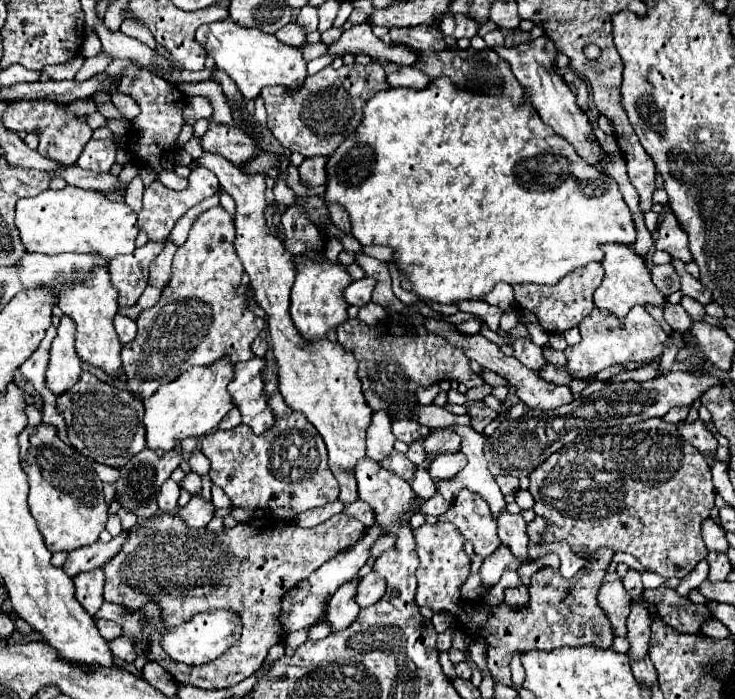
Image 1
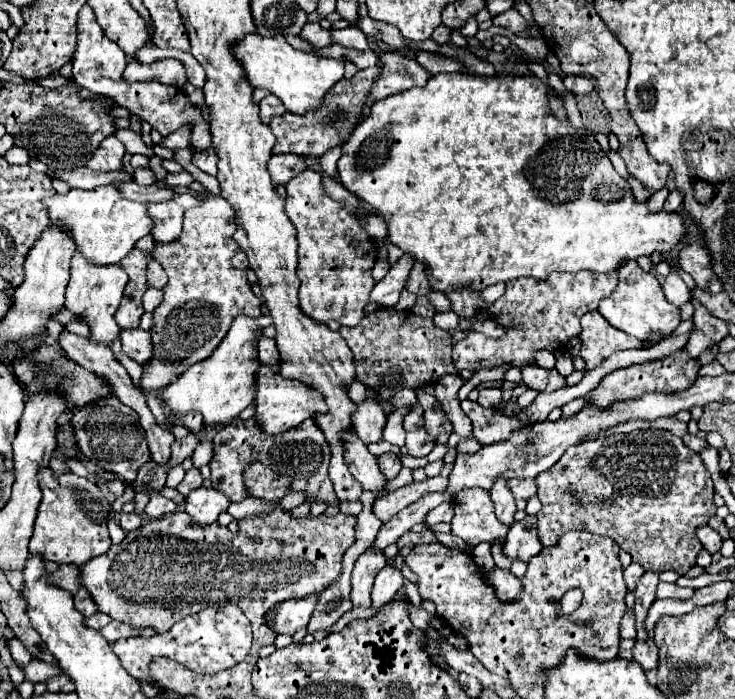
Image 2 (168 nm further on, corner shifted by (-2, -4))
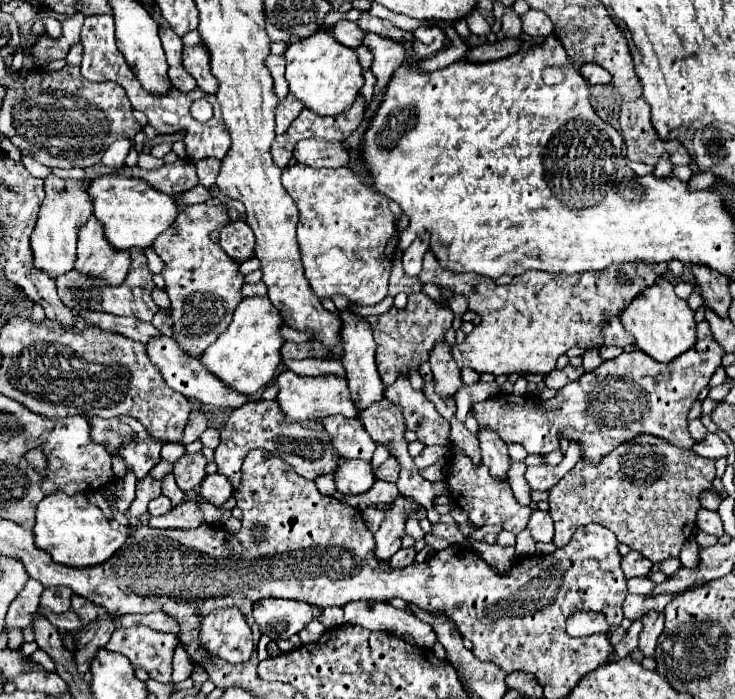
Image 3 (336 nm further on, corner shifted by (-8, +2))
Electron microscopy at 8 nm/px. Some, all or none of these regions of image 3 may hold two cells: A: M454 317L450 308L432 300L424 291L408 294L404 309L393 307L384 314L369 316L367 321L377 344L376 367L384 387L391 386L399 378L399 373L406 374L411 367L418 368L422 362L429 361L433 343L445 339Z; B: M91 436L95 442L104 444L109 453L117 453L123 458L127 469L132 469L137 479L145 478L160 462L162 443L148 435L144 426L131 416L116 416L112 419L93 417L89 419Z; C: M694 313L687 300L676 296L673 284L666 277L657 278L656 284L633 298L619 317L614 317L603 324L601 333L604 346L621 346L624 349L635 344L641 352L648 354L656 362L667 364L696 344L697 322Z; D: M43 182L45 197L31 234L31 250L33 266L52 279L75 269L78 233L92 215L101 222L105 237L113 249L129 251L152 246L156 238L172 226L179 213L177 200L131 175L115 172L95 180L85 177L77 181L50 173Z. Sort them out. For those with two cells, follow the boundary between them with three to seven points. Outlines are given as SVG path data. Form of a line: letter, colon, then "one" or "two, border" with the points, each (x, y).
A: one
B: one
C: two, border (619, 317), (618, 319), (621, 324), (632, 335), (634, 343)
D: two, border (92, 179), (87, 191), (92, 198), (93, 214)

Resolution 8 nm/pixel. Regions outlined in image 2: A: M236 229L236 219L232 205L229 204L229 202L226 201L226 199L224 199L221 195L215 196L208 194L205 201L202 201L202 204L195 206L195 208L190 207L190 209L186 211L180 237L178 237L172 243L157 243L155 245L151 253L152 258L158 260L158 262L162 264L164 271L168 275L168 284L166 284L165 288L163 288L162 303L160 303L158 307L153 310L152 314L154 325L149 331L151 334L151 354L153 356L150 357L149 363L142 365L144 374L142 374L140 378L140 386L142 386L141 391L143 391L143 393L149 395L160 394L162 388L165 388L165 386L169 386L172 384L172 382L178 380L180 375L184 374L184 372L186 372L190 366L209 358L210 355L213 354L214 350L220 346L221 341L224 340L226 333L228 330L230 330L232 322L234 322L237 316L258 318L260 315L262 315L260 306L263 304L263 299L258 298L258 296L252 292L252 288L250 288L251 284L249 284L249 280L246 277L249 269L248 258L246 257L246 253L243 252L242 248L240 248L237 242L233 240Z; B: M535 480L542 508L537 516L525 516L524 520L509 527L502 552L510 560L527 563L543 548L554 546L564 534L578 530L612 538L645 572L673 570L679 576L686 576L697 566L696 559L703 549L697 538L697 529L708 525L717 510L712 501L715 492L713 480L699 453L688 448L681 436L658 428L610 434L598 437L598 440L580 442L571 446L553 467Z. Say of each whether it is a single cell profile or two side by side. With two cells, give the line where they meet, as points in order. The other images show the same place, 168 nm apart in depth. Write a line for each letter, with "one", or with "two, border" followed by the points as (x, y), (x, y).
A: one
B: two, border (537, 516), (536, 535), (543, 547)

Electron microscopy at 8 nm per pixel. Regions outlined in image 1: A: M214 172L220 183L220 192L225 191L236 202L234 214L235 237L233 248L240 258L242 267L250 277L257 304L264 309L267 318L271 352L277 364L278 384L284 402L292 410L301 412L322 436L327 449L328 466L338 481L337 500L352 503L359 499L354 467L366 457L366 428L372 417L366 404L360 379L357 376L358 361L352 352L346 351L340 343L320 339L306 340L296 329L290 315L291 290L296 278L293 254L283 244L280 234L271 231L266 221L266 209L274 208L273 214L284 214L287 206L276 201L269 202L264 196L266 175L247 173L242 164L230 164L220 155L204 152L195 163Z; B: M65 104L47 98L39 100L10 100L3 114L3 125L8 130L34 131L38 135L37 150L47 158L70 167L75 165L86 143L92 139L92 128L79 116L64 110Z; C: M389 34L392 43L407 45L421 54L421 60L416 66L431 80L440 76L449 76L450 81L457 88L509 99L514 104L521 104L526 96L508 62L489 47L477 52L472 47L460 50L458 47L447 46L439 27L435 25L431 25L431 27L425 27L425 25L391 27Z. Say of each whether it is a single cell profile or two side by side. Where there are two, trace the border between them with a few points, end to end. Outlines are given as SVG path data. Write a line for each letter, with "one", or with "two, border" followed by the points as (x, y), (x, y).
A: one
B: one
C: one

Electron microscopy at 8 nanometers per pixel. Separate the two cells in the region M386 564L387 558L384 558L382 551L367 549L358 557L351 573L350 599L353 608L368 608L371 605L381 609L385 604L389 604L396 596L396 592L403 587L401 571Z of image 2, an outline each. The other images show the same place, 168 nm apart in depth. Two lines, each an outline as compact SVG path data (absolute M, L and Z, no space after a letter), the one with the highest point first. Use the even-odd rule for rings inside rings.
M367 549L355 561L351 573L350 599L353 608L368 608L376 574L386 567L382 551Z
M390 565L382 568L375 576L374 585L371 593L371 606L382 608L389 604L396 592L403 586L403 574L401 571Z

